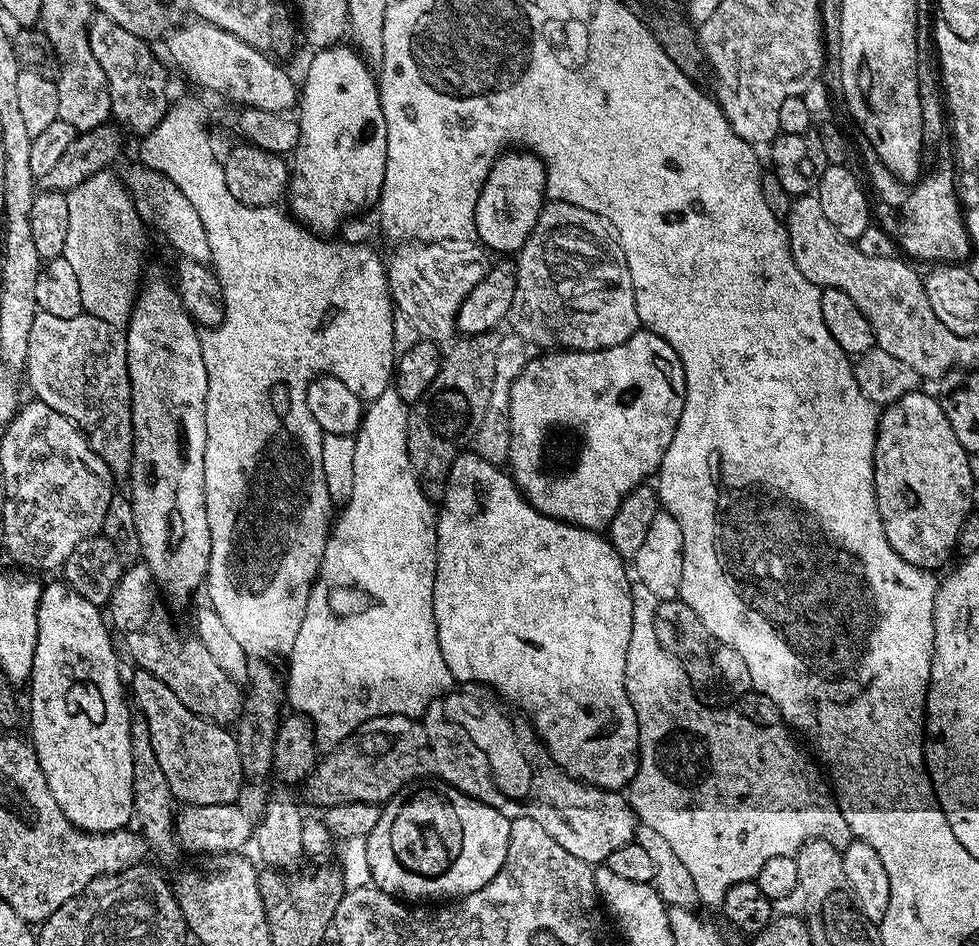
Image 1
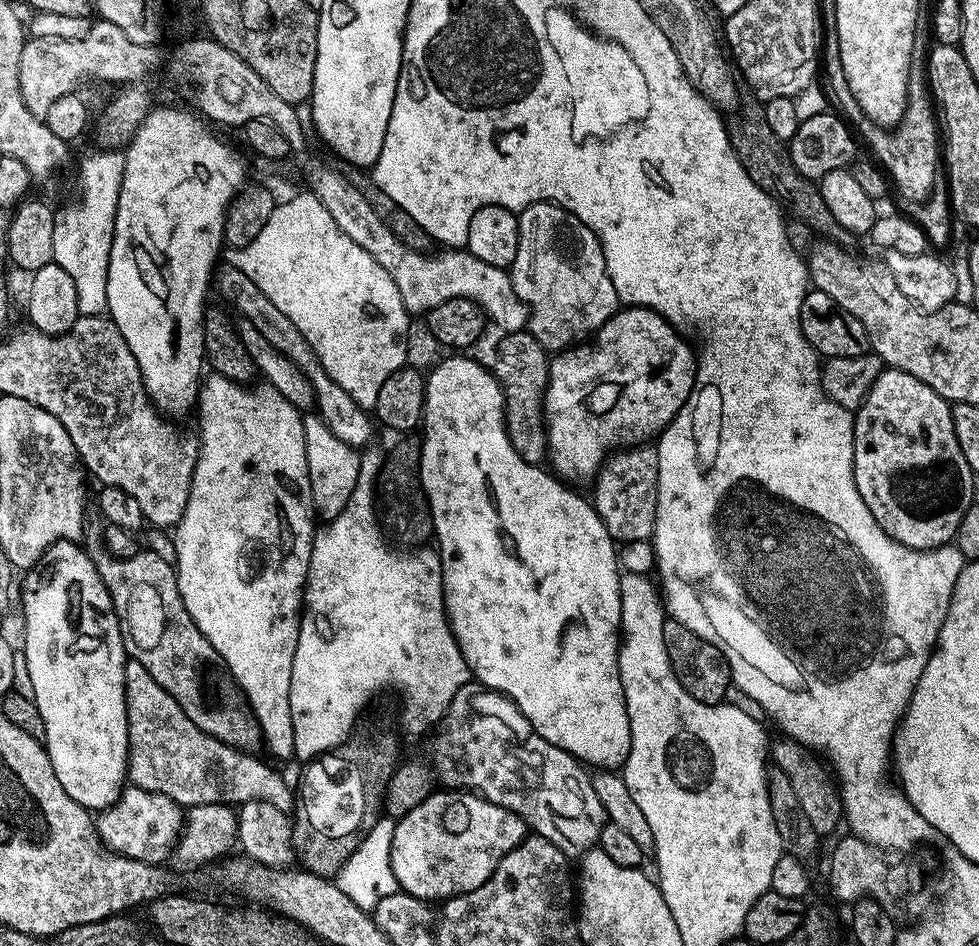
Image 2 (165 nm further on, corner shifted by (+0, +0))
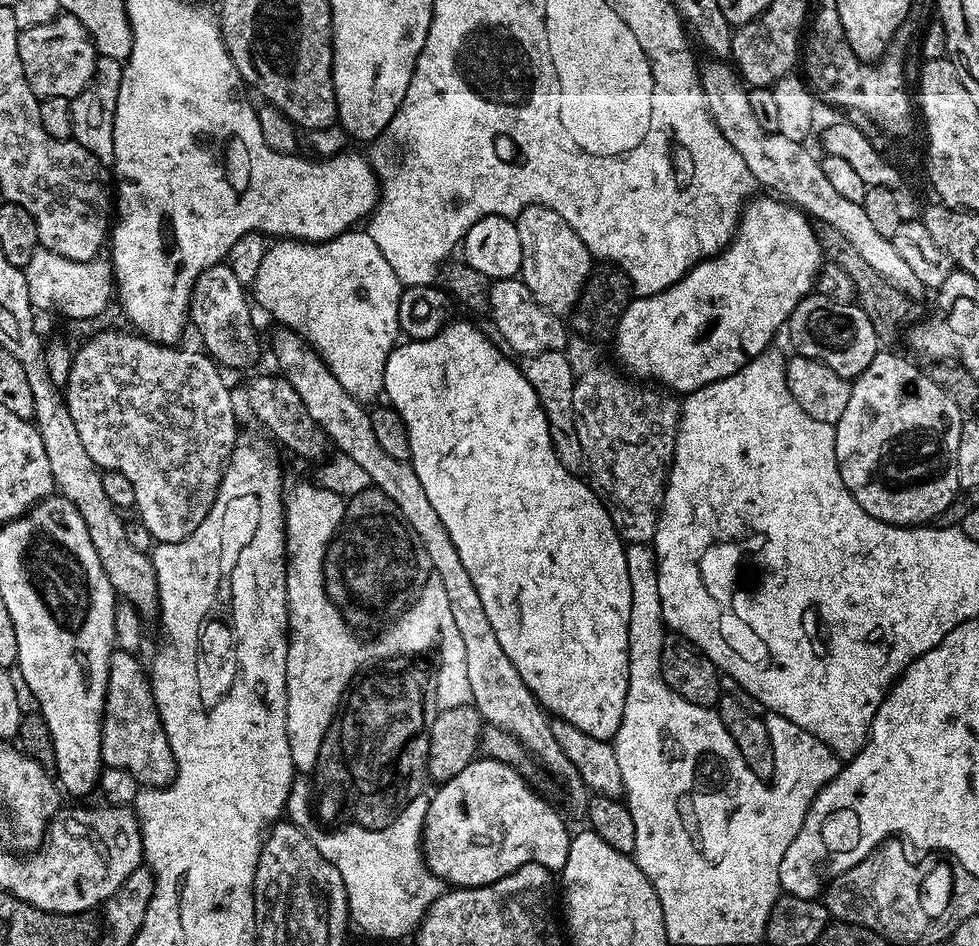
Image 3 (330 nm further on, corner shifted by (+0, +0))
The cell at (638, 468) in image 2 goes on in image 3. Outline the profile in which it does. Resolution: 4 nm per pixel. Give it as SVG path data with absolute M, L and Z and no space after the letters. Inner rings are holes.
M588 368L576 377L574 426L582 442L586 476L625 542L641 545L656 539L681 411L675 395L645 386L620 370Z

